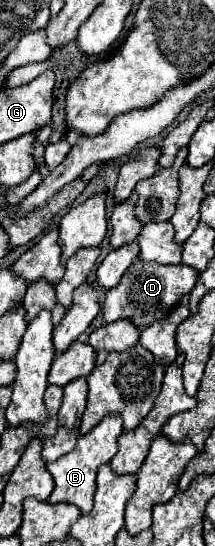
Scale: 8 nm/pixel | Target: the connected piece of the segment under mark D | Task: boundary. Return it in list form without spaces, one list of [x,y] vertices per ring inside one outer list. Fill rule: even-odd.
[[[136,259],[132,267],[124,273],[124,279],[106,293],[106,299],[102,303],[104,321],[112,323],[118,319],[130,319],[138,329],[148,327],[150,323],[164,319],[170,309],[192,291],[196,285],[198,271],[188,265],[160,265],[160,263],[144,263],[142,259]]]

